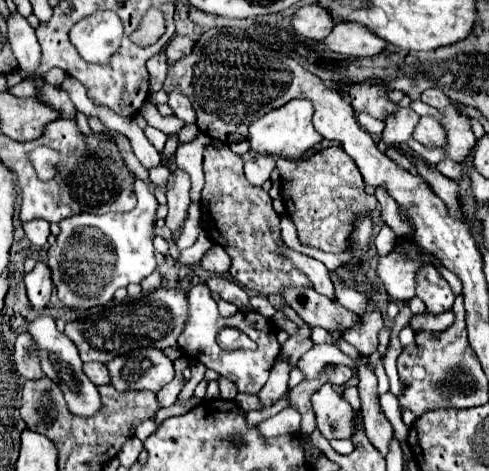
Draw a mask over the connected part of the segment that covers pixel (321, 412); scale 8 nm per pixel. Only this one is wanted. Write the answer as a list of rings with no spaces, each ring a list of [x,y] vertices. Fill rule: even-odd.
[[[324,384],[312,396],[312,406],[314,406],[318,430],[326,440],[352,438],[354,414],[352,414],[352,406],[342,398],[342,386]]]

